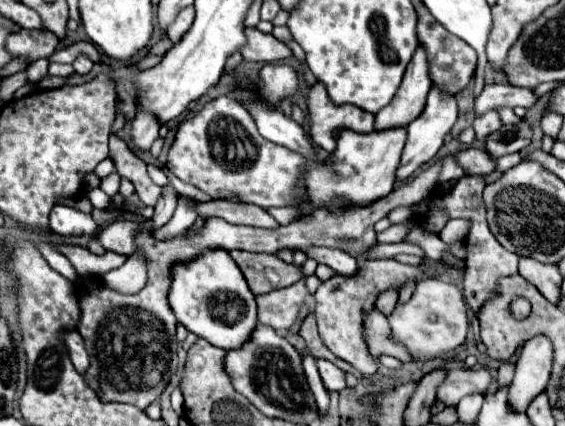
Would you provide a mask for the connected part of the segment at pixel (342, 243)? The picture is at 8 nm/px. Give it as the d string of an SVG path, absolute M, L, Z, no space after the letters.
M465 148L453 154L439 158L433 166L423 170L413 180L403 182L401 186L392 190L387 196L371 202L369 206L339 206L339 208L317 208L307 218L281 226L277 230L255 228L255 226L235 226L227 224L221 218L207 220L205 228L197 236L177 236L175 240L157 242L151 234L143 232L137 236L137 248L143 248L147 254L149 278L145 288L139 294L125 296L113 292L99 282L93 282L83 290L79 298L81 306L81 320L79 320L79 334L85 340L87 352L91 356L91 366L85 374L87 384L99 394L101 400L109 402L127 402L139 408L147 408L169 384L171 376L177 370L177 340L175 340L175 326L177 318L167 304L167 292L171 286L171 268L177 262L187 262L201 256L207 250L223 248L223 250L247 250L247 252L271 252L275 254L279 248L311 248L311 246L329 246L339 248L347 254L357 254L367 250L369 246L377 244L373 224L385 218L397 206L415 204L429 194L435 192L439 184L443 162L453 158L465 172L465 176L481 174L487 176L495 170L495 160L487 156L487 152L479 148Z

